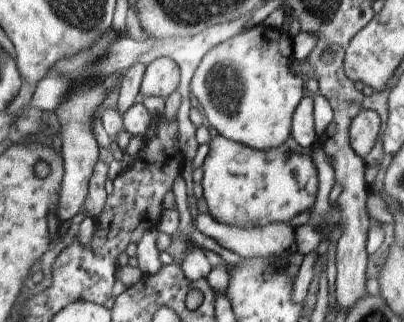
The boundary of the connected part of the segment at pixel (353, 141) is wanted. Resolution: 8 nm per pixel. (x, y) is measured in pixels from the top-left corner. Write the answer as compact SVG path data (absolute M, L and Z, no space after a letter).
M360 108L351 119L348 137L351 150L359 157L365 157L379 135L380 120L375 111Z

